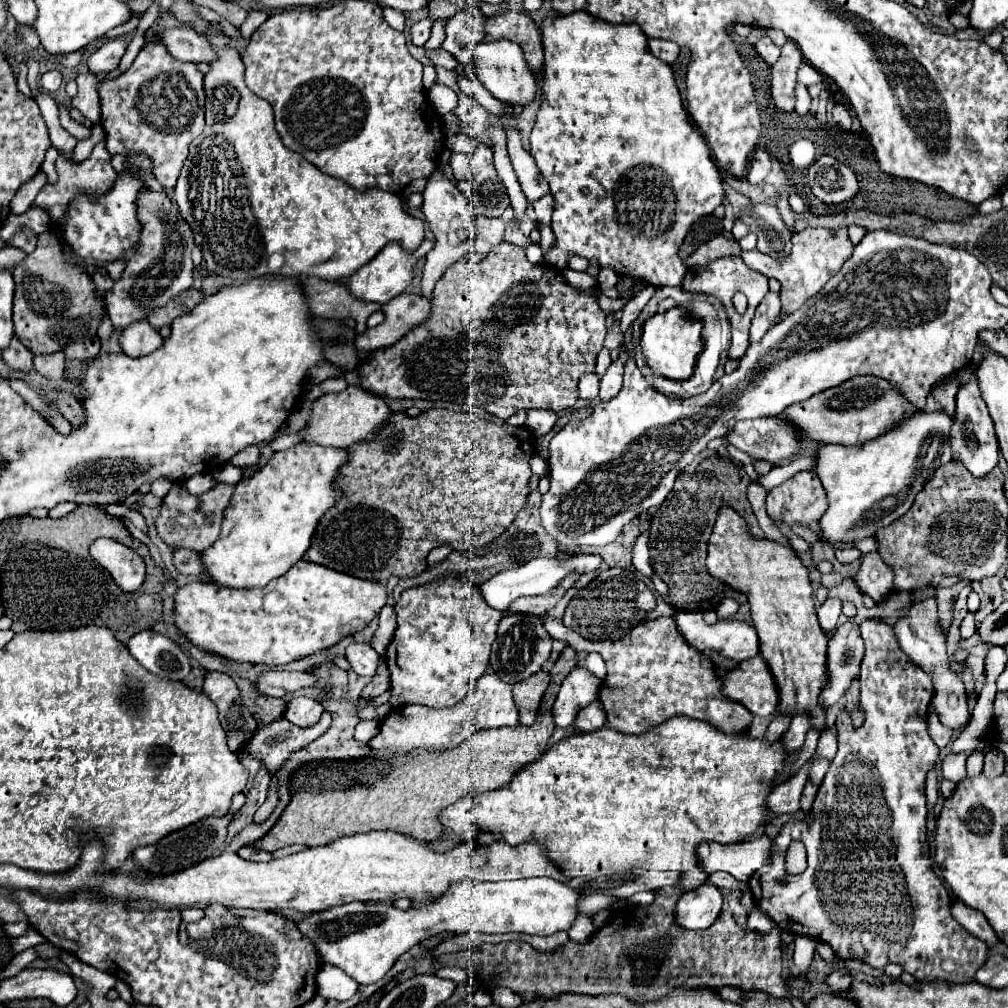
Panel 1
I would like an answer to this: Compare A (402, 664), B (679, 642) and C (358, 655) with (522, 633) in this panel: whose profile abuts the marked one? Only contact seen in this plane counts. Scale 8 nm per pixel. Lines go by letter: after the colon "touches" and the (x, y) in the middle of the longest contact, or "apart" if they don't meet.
A: touches (493, 641)
B: touches (544, 628)
C: apart

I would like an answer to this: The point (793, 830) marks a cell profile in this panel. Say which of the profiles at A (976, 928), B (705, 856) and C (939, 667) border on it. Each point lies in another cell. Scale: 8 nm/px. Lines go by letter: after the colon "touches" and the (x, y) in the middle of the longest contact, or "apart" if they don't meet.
A: touches (964, 927)
B: touches (764, 865)
C: touches (915, 665)

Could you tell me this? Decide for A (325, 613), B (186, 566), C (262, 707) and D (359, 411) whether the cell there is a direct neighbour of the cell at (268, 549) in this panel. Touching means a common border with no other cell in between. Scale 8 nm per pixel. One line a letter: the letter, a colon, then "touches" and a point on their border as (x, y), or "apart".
A: touches (258, 586)
B: touches (201, 562)
C: apart
D: touches (323, 445)

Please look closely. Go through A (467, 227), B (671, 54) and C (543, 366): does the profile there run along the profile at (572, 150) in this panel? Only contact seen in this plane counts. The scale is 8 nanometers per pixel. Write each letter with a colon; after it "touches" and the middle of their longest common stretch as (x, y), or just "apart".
A: apart
B: touches (656, 56)
C: touches (553, 266)

